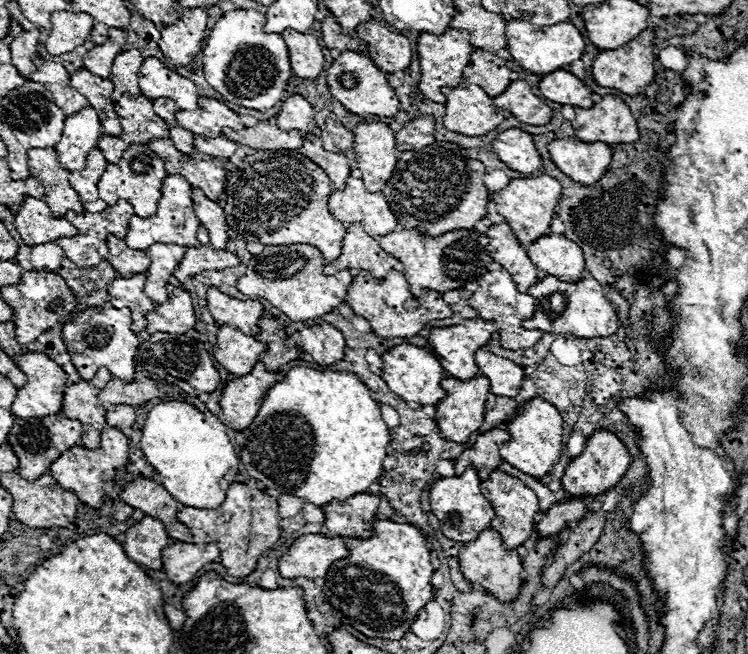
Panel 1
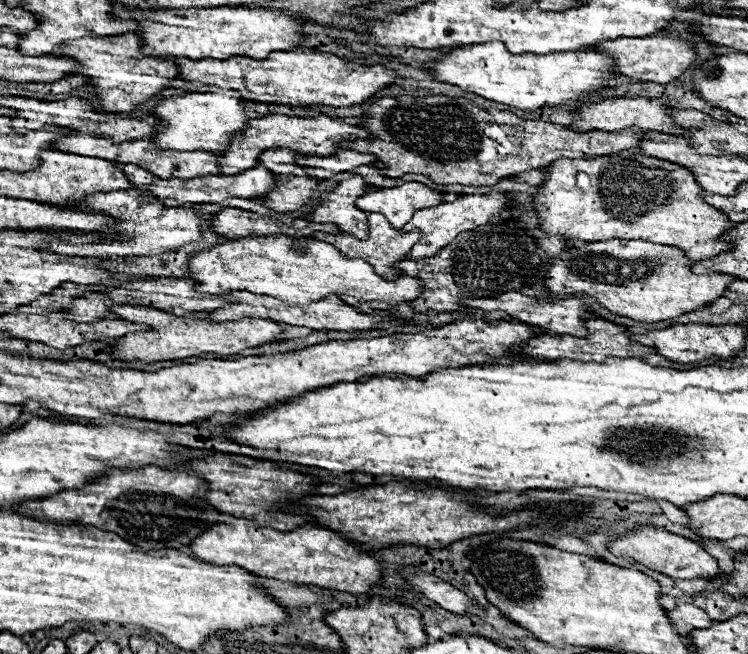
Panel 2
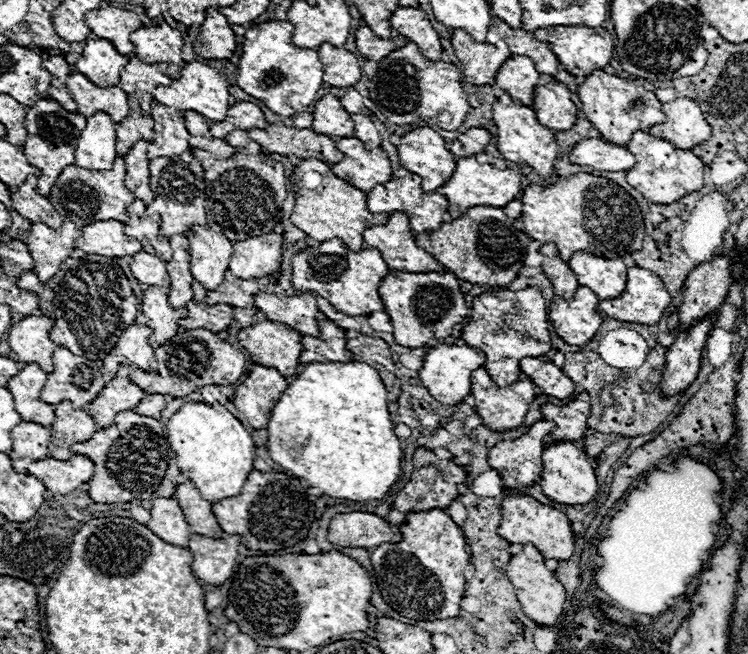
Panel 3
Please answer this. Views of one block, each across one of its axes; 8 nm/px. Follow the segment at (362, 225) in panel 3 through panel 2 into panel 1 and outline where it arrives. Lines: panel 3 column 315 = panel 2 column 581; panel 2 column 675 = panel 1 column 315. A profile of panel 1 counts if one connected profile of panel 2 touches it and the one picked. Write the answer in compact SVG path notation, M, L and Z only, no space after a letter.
M258 150L242 160L240 166L228 172L228 188L220 198L220 206L224 210L228 226L244 240L260 242L266 246L282 246L282 244L310 244L316 246L326 262L332 262L340 256L340 244L344 240L346 226L336 220L328 210L328 196L334 192L328 180L328 174L312 164L304 154L296 150Z

